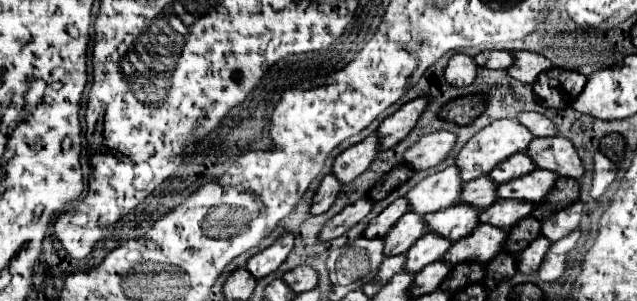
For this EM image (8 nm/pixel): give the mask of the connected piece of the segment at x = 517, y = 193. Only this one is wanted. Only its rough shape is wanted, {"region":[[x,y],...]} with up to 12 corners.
{"region":[[534,169],[498,185],[498,197],[540,203],[558,175]]}

